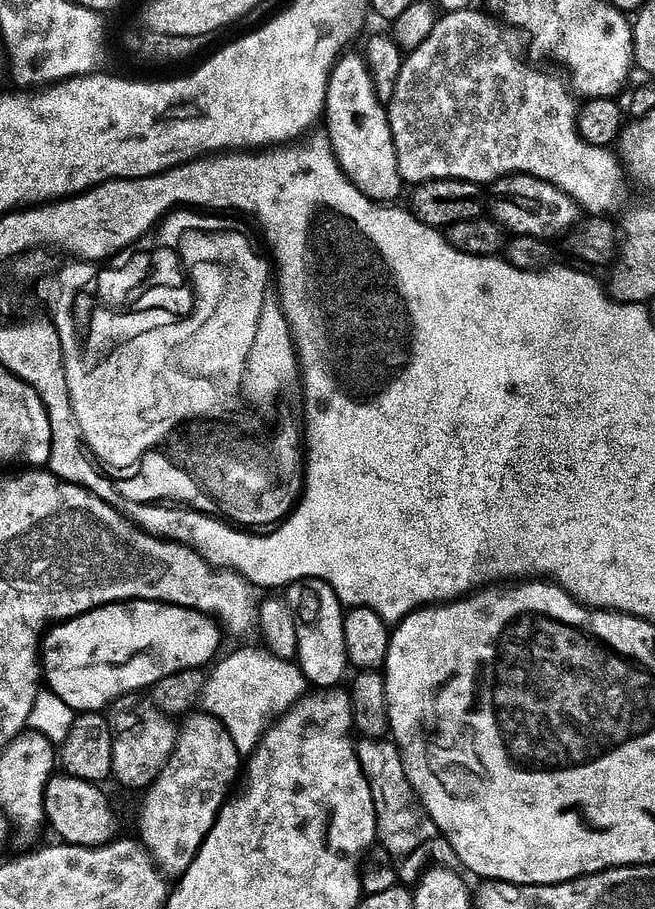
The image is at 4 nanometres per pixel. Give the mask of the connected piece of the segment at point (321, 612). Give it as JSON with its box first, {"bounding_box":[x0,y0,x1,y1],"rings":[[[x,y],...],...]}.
{"bounding_box":[296,579,351,688],"rings":[[[308,579],[303,581],[301,590],[300,606],[296,608],[296,616],[302,627],[297,633],[298,663],[313,687],[332,688],[345,678],[351,667],[344,634],[346,610],[326,582]]]}

